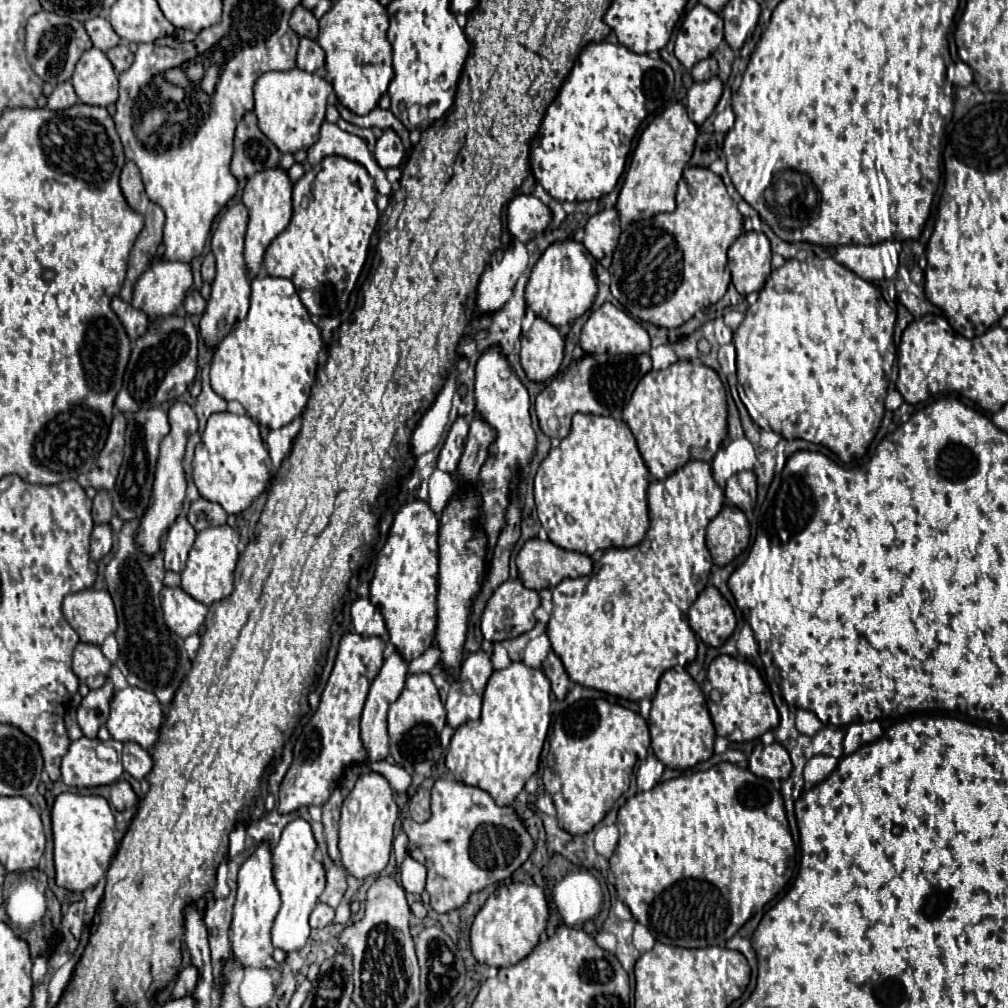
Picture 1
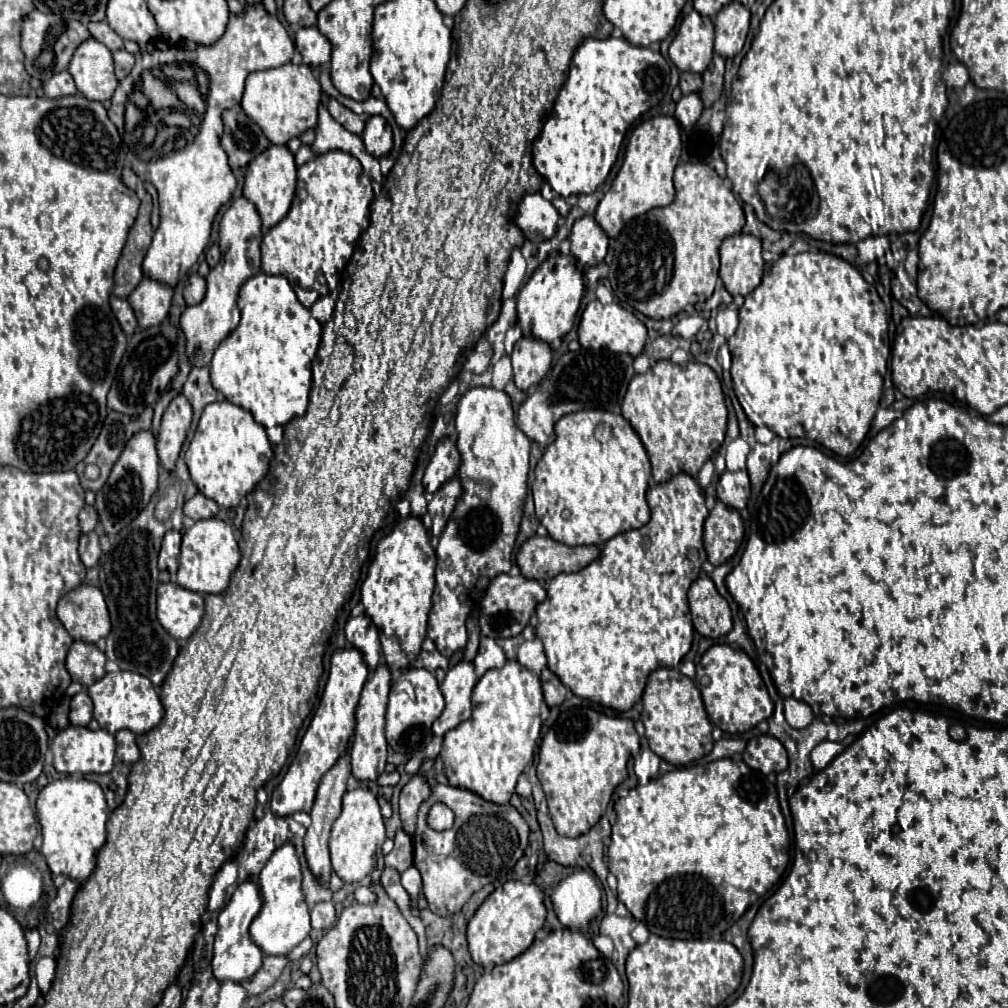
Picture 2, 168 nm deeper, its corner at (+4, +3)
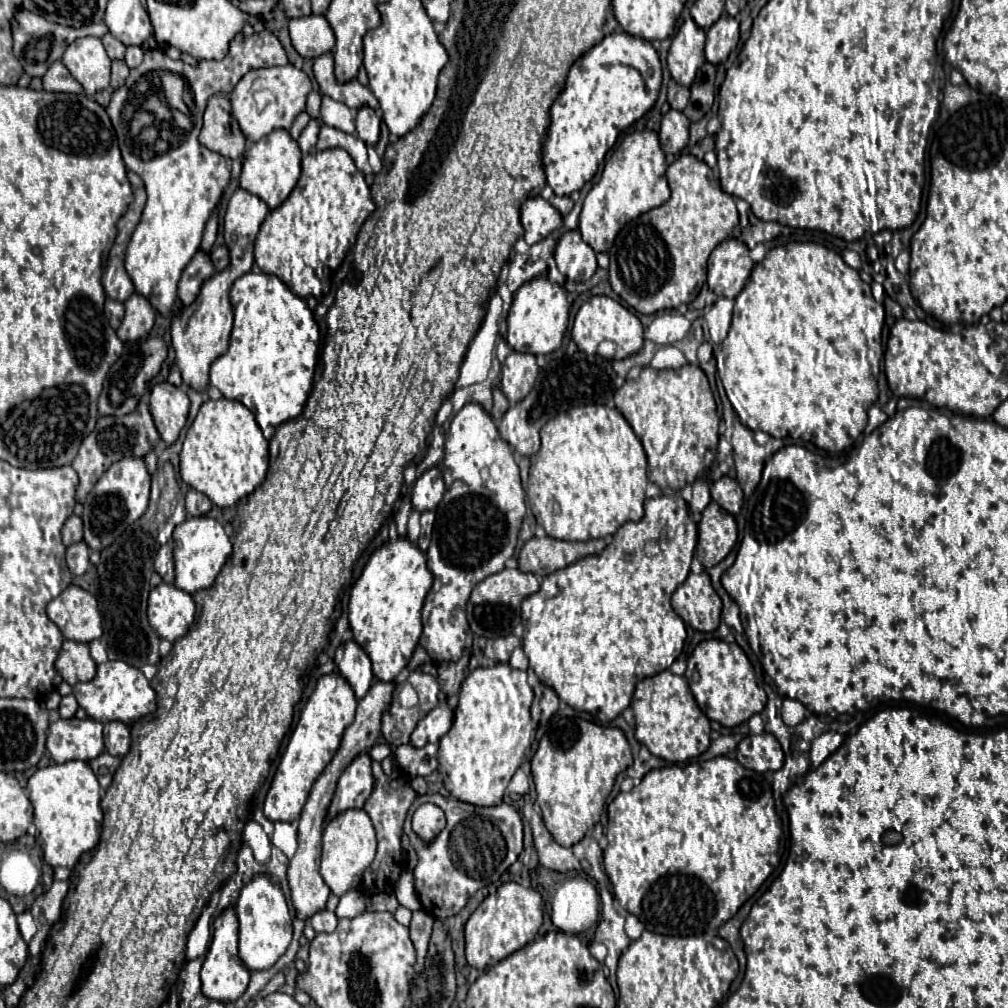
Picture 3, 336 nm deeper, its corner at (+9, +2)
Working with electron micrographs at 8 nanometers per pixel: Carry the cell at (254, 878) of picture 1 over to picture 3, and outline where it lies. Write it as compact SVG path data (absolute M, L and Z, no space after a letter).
M226 908L226 912L222 912L222 916L218 916L214 920L212 942L210 942L208 954L204 958L200 976L202 976L202 994L208 1000L226 1004L226 1002L238 1000L244 994L244 990L250 982L250 972L238 960L238 918L234 916L234 908Z

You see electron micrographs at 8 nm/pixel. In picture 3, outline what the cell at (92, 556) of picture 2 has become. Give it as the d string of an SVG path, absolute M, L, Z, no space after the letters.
M78 542L78 544L72 544L68 550L66 550L66 566L70 568L70 572L74 576L82 576L88 566L90 566L90 560L88 560L88 548L84 542Z

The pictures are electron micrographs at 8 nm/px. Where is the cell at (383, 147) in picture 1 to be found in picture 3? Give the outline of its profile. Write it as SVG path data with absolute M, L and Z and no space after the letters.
M370 106L358 108L356 130L358 130L358 136L362 140L366 140L366 144L374 146L378 142L378 136L380 136L380 118L378 118L374 108L370 108Z

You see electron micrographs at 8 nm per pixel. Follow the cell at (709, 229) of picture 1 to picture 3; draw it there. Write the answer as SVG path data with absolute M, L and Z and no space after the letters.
M682 154L668 166L666 178L672 190L670 200L628 222L608 252L612 290L642 314L688 304L706 282L710 252L739 224L734 198L722 192L706 162L696 160L692 154Z

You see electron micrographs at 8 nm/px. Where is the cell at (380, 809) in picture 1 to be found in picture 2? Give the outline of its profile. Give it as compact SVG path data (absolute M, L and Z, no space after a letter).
M367 787L349 789L343 795L343 811L333 823L329 851L331 851L331 865L335 873L345 883L363 881L375 867L377 859L381 857L381 845L385 841L385 819L381 815L381 807L377 803L377 793Z

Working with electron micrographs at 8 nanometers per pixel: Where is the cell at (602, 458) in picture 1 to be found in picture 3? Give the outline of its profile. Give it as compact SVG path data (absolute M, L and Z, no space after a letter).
M606 404L574 406L548 420L540 430L540 450L530 458L530 480L526 495L532 514L550 538L558 540L594 540L612 536L628 520L644 516L644 498L648 484L646 452L626 418Z

